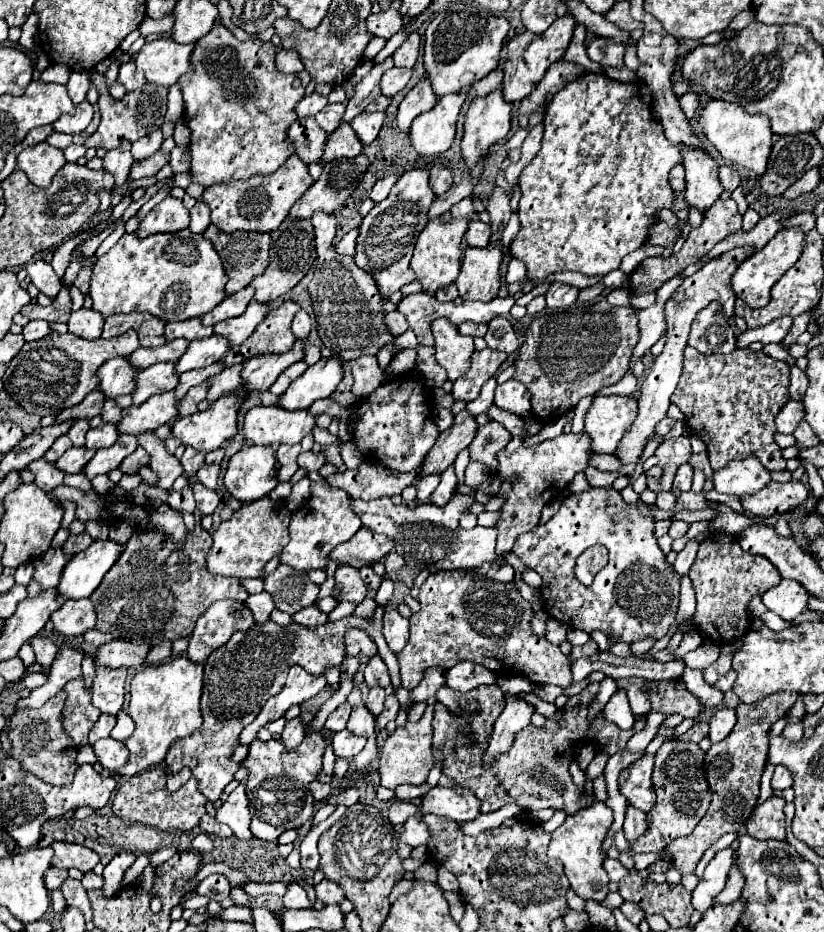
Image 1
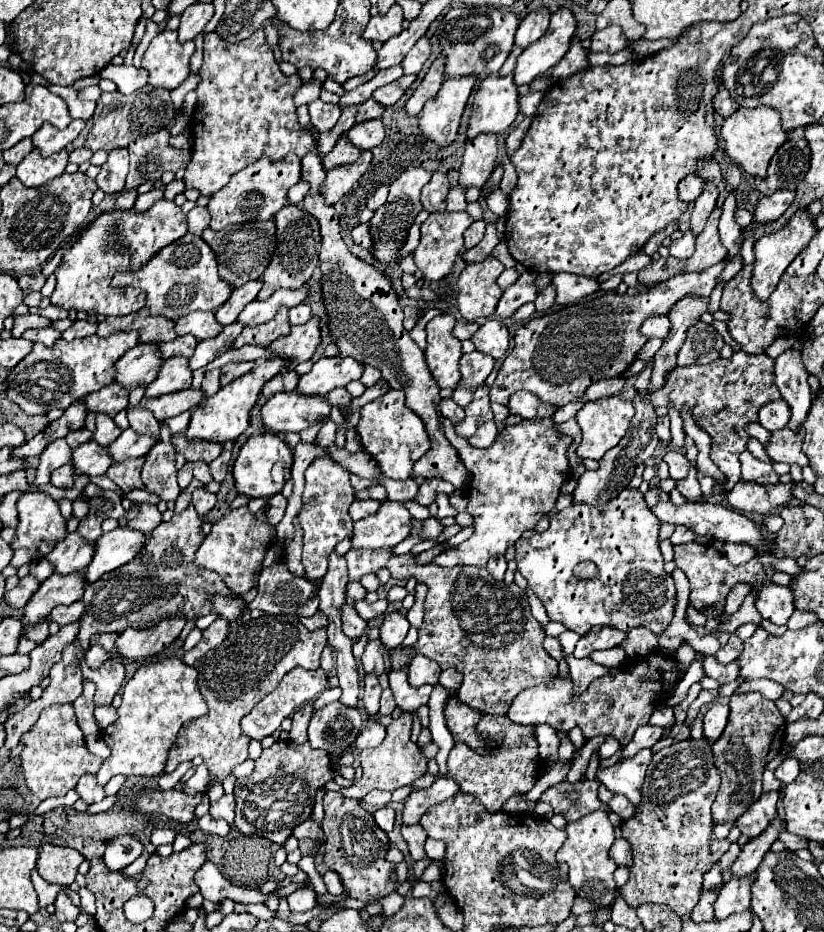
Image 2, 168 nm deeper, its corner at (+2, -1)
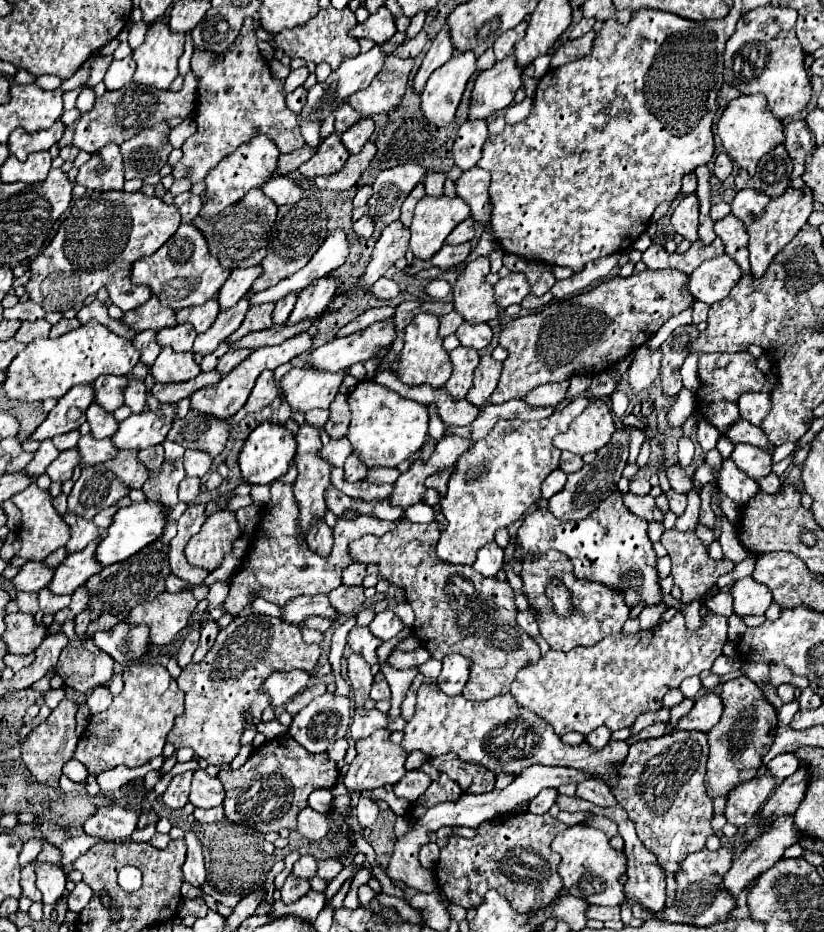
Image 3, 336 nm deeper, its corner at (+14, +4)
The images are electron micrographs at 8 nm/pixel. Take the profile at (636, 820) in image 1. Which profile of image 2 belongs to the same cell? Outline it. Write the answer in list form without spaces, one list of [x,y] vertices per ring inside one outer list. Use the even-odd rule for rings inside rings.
[[[600,785],[600,789],[598,789],[598,797],[600,797],[600,801],[604,801],[614,813],[618,813],[618,815],[622,817],[622,821],[634,817],[634,809],[636,809],[636,807],[634,807],[626,797],[616,795],[616,793],[610,793],[604,785]]]

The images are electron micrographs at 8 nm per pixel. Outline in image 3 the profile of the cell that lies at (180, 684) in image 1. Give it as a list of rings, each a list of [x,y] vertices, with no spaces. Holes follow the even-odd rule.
[[[130,664],[124,668],[124,690],[114,696],[108,710],[90,716],[74,750],[74,760],[82,762],[88,774],[102,774],[116,766],[136,768],[162,754],[166,736],[174,726],[174,718],[184,712],[184,692],[160,664]]]

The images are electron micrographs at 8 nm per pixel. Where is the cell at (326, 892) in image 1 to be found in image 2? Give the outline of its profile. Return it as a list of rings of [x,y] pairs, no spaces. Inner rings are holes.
[[[326,871],[324,873],[324,883],[326,883],[326,889],[328,889],[330,895],[342,895],[344,893],[344,887],[342,887],[342,881],[340,881],[338,873]]]

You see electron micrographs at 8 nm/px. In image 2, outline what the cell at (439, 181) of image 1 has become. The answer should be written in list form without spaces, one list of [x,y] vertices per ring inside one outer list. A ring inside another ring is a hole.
[[[432,173],[430,183],[422,187],[422,205],[426,211],[436,213],[446,209],[446,193],[450,191],[448,177],[444,173]]]

